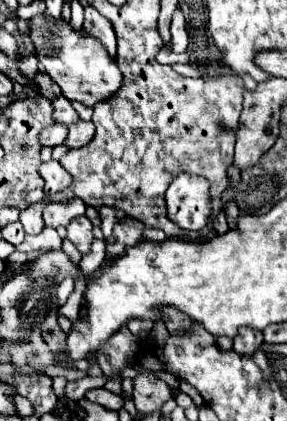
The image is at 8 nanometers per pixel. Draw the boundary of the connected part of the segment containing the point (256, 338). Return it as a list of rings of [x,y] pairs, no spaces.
[[[243,328],[243,334],[239,334],[239,338],[233,340],[233,350],[241,356],[251,356],[261,348],[261,344],[263,344],[263,334],[259,334],[259,330]]]

